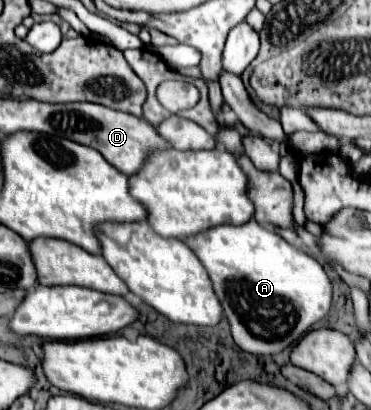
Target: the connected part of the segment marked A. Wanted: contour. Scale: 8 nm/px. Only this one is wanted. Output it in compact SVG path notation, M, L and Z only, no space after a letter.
M256 220L242 226L218 226L186 240L210 274L230 322L234 342L250 354L274 356L296 346L308 328L330 312L332 282L322 264L288 244Z

